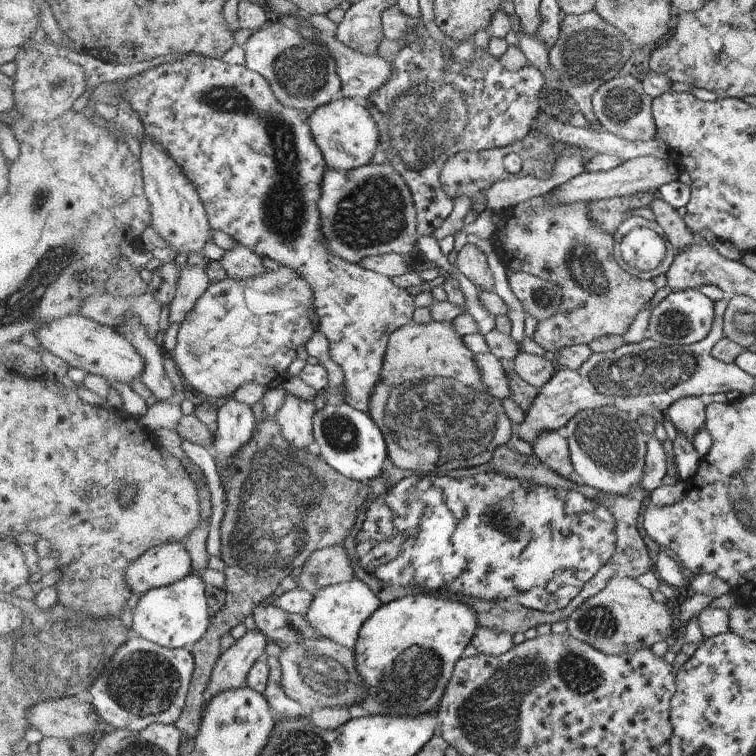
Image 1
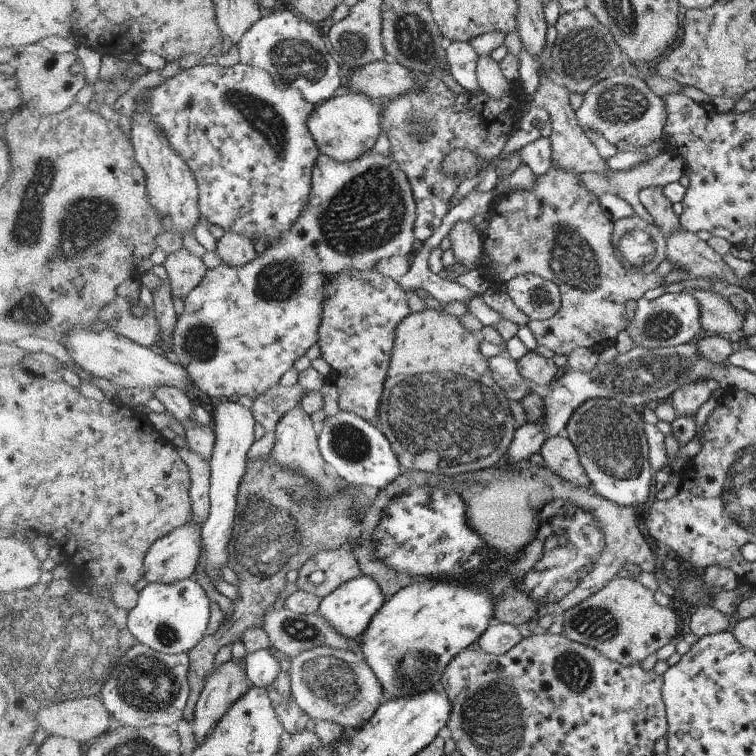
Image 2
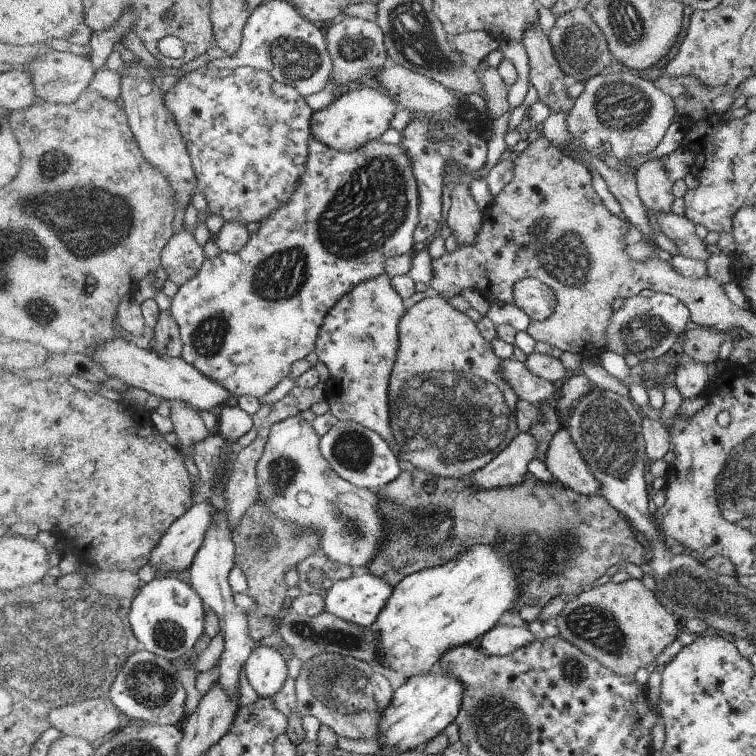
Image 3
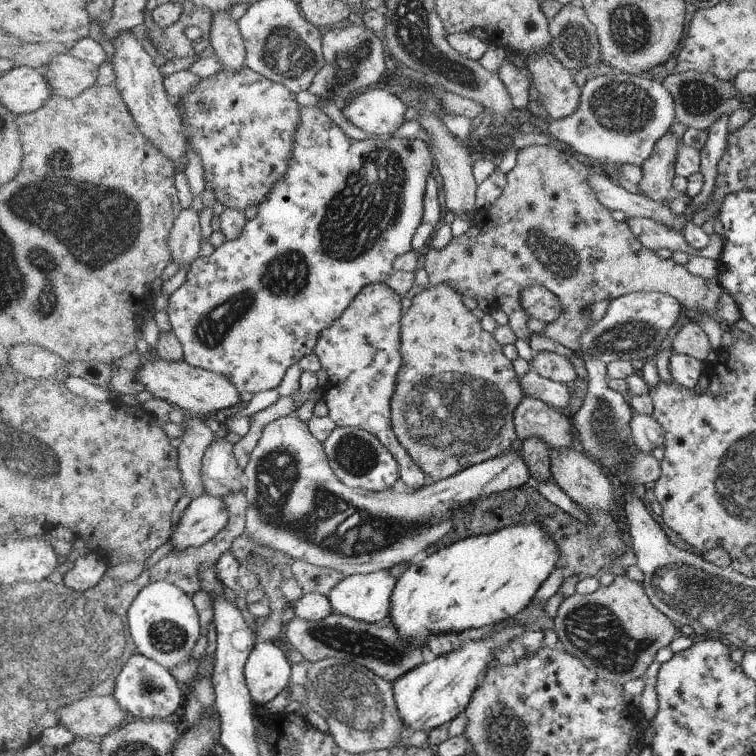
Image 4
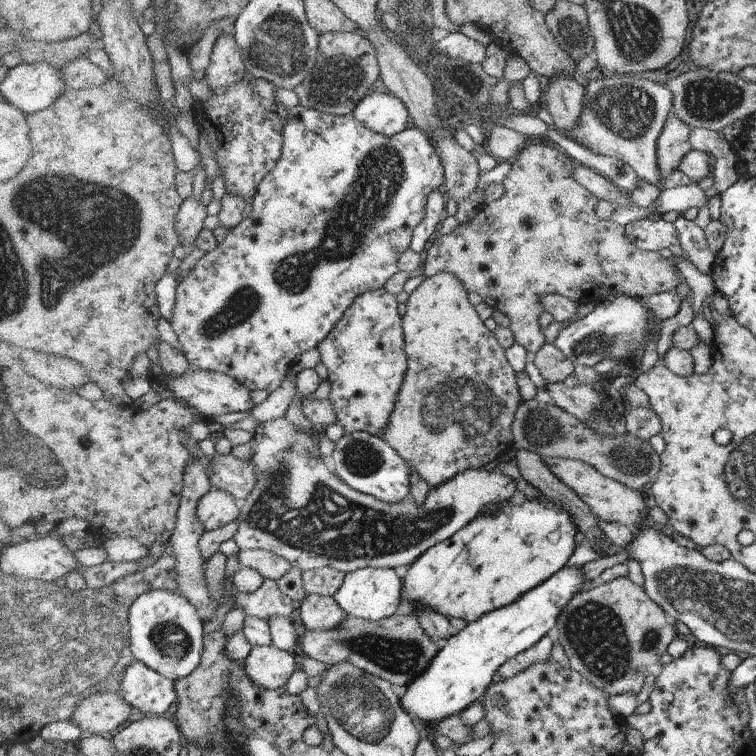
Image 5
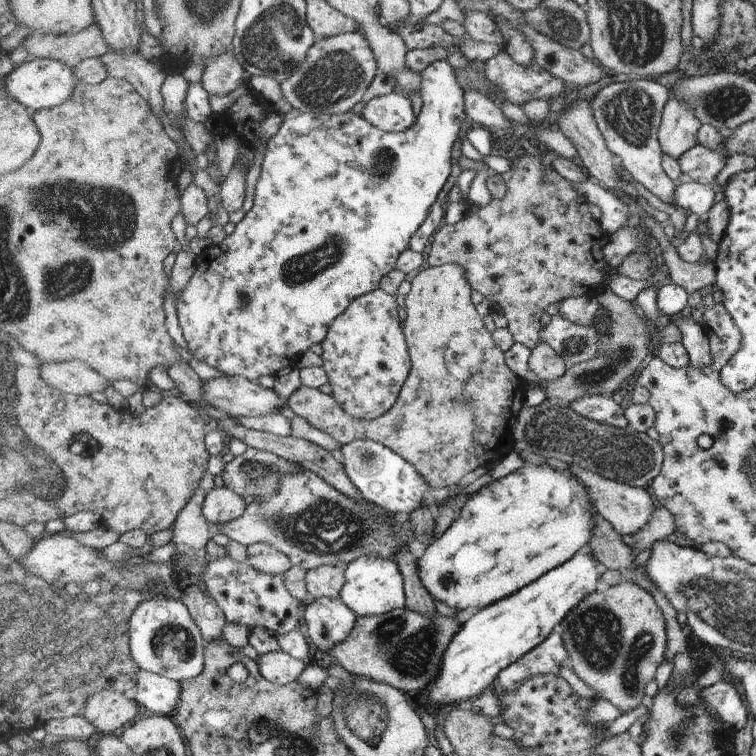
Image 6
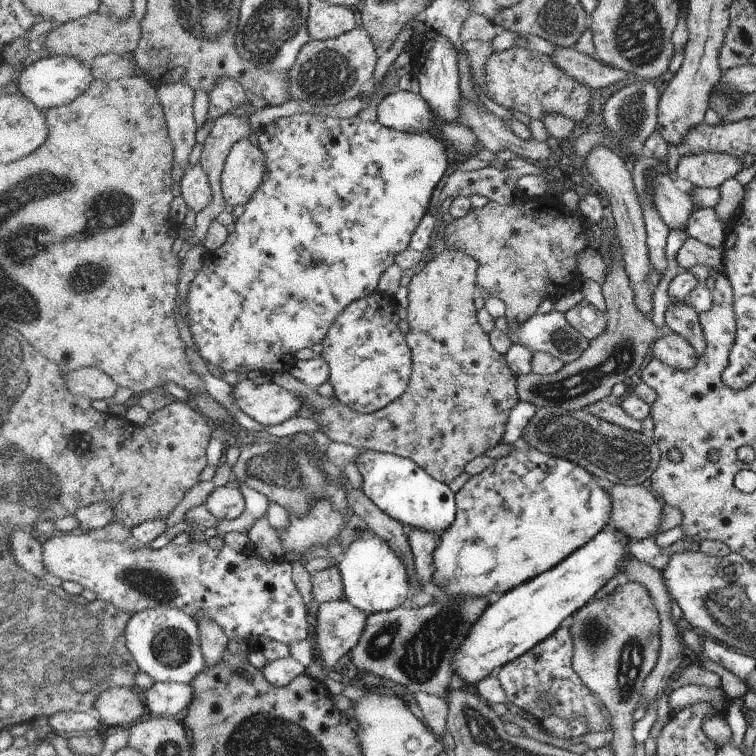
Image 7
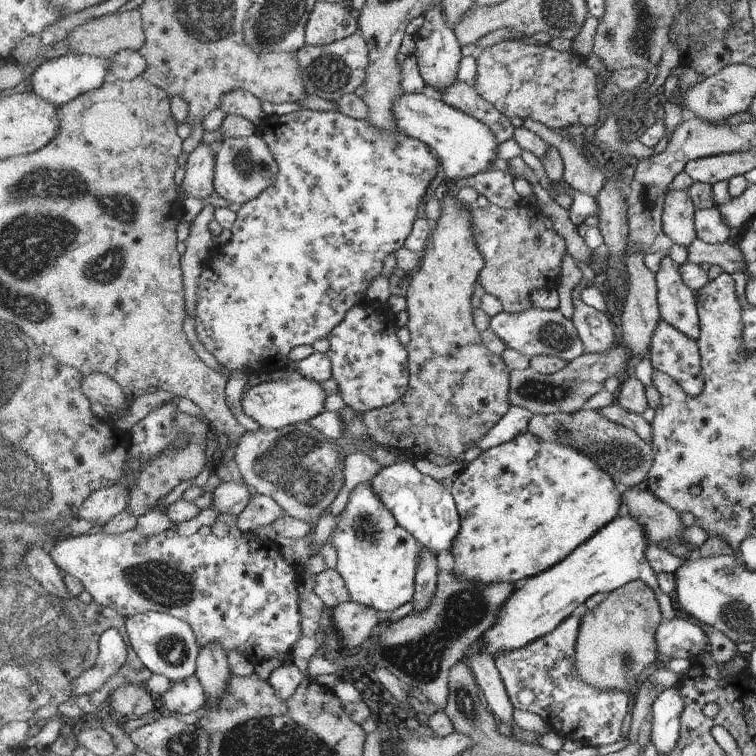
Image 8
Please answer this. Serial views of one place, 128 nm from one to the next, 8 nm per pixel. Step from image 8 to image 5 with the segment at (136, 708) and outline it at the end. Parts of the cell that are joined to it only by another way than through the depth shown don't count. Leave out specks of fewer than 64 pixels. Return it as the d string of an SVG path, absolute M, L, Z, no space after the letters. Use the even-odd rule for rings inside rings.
M100 691L82 700L72 716L72 720L86 734L112 734L120 726L129 724L134 707L120 692Z

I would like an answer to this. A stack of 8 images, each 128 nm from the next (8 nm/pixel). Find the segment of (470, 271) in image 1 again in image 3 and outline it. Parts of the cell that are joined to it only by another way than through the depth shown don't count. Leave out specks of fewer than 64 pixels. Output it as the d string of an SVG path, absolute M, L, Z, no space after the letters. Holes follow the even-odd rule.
M457 182L451 183L452 186L449 188L452 205L446 223L458 237L458 246L470 245L483 224L484 212L474 201L469 186Z

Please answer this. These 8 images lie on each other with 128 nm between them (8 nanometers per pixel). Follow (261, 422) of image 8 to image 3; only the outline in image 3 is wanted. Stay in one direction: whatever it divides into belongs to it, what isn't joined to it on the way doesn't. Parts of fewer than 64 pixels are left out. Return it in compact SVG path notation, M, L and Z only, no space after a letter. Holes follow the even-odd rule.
M111 341L108 345L93 351L90 356L105 367L110 377L121 379L130 387L143 389L157 397L170 401L180 400L198 411L218 412L226 403L233 401L220 382L206 376L183 357L163 356L148 348L140 348L134 341Z

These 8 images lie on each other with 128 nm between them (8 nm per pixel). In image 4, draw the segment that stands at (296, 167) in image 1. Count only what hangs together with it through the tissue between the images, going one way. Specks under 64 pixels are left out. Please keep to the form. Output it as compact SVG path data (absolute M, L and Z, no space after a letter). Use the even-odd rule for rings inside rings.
M243 66L238 72L220 71L211 77L201 79L189 94L182 98L179 111L183 116L192 150L202 158L207 186L228 210L244 212L265 202L278 180L289 174L293 159L295 137L301 126L302 105L284 84ZM376 283L362 288L344 314L321 332L314 354L329 375L322 396L329 417L337 427L365 429L378 437L401 465L401 479L408 490L420 490L426 474L408 456L392 428L391 398L396 388L396 374L402 366L400 356L400 295L388 284Z

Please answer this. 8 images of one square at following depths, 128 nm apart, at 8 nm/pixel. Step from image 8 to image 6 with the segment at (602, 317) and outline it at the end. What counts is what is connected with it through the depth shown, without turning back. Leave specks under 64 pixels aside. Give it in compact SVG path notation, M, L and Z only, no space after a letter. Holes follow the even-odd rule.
M584 295L581 297L568 297L556 304L559 308L559 315L564 320L580 324L582 326L592 326L602 311L597 297Z

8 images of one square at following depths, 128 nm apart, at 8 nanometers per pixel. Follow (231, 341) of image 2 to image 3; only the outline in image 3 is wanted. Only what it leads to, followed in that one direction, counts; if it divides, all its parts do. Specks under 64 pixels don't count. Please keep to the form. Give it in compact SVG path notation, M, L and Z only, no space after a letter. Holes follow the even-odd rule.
M312 134L306 172L299 180L297 187L294 188L289 202L272 212L268 219L263 219L258 226L258 231L249 234L248 243L238 253L222 251L217 258L208 258L201 272L192 281L183 285L173 298L171 312L182 332L185 345L183 358L209 378L220 382L233 400L245 395L262 399L276 386L276 382L288 377L290 366L296 360L306 359L308 354L315 350L314 344L317 344L317 337L320 335L325 317L343 298L362 282L385 274L386 260L394 256L409 254L415 244L413 235L418 222L419 191L413 174L413 161L401 144L390 145L382 143L379 139L373 139L357 150L338 151L324 145Z

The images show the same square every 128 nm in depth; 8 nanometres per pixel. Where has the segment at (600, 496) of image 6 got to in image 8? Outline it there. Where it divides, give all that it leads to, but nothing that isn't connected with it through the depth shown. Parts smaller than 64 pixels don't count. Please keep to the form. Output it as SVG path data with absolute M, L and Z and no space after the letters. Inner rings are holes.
M633 487L622 494L621 498L621 513L631 515L641 522L650 543L684 543L682 539L686 527L679 513L661 502L649 490Z

